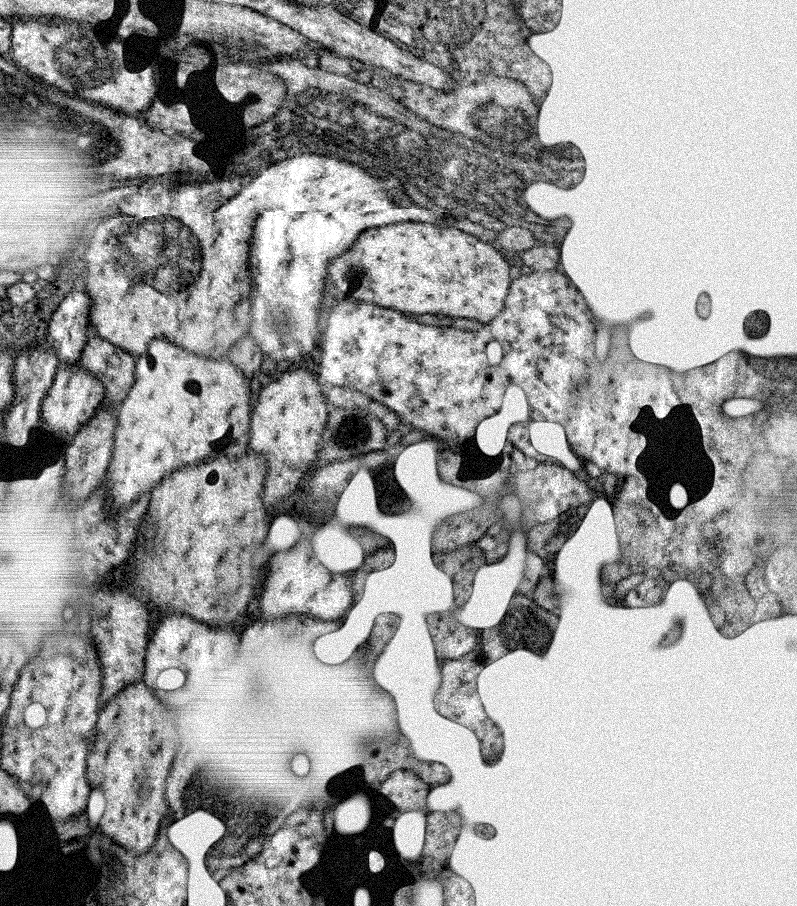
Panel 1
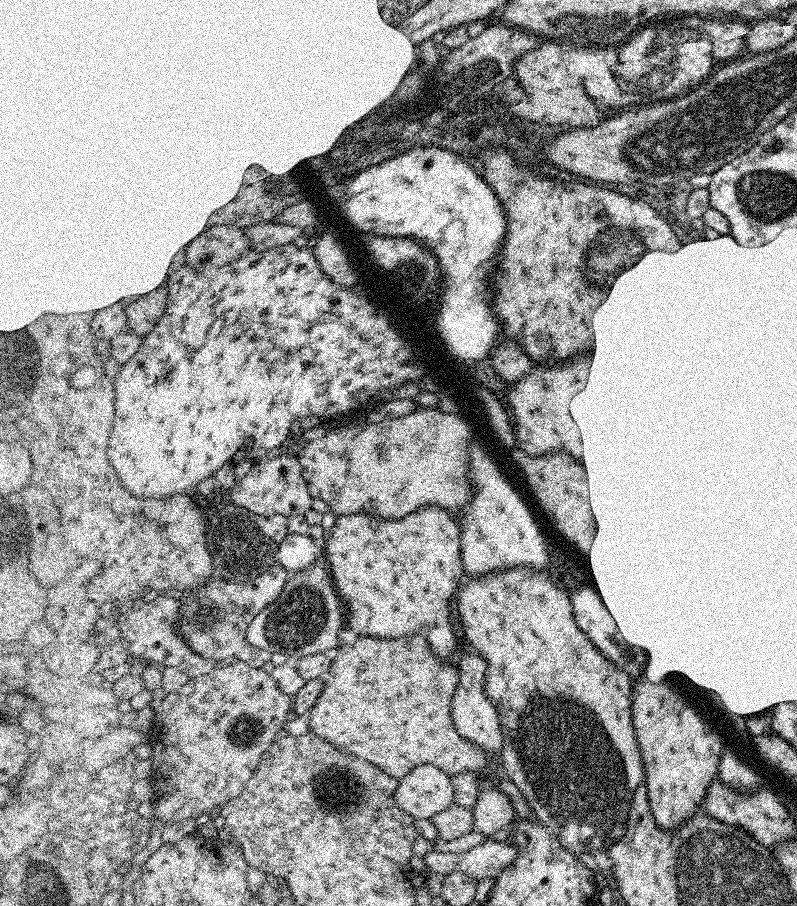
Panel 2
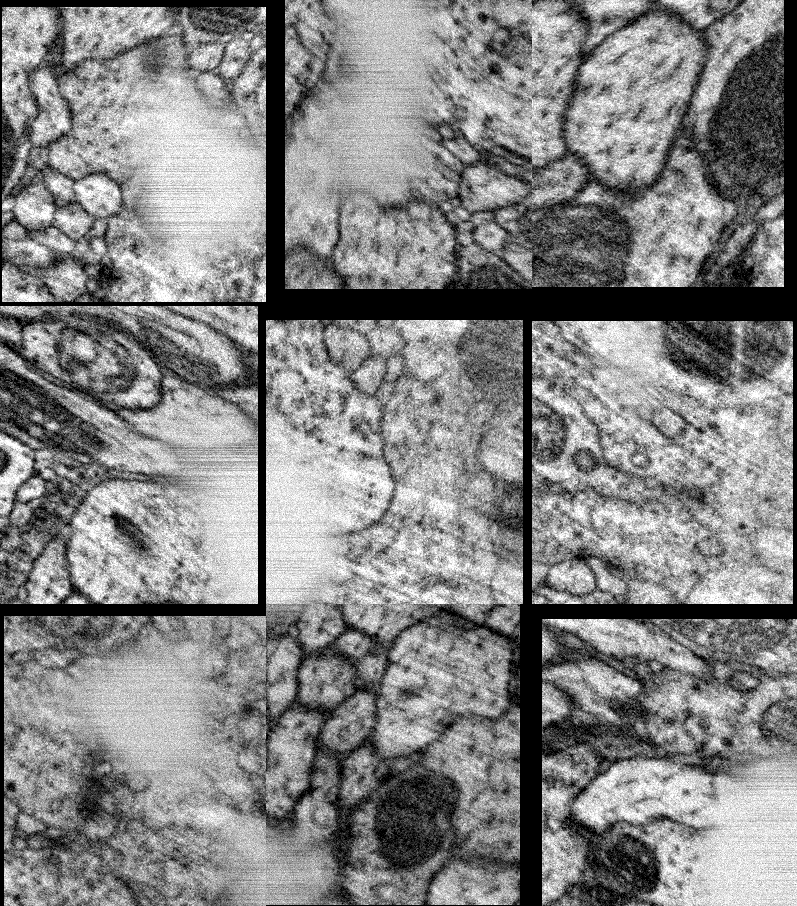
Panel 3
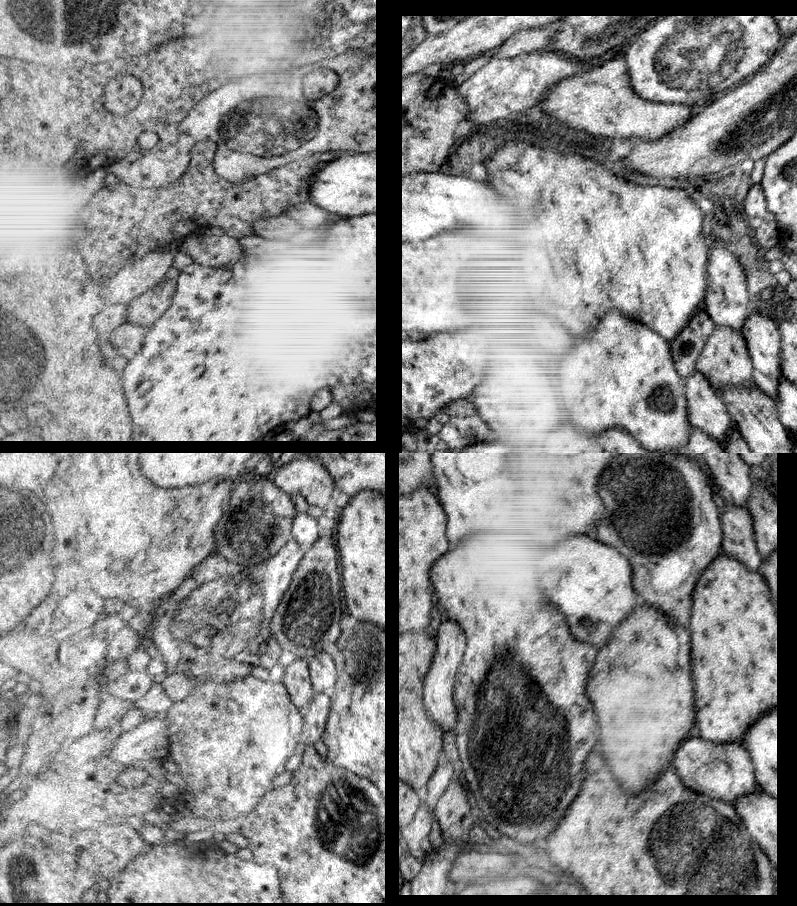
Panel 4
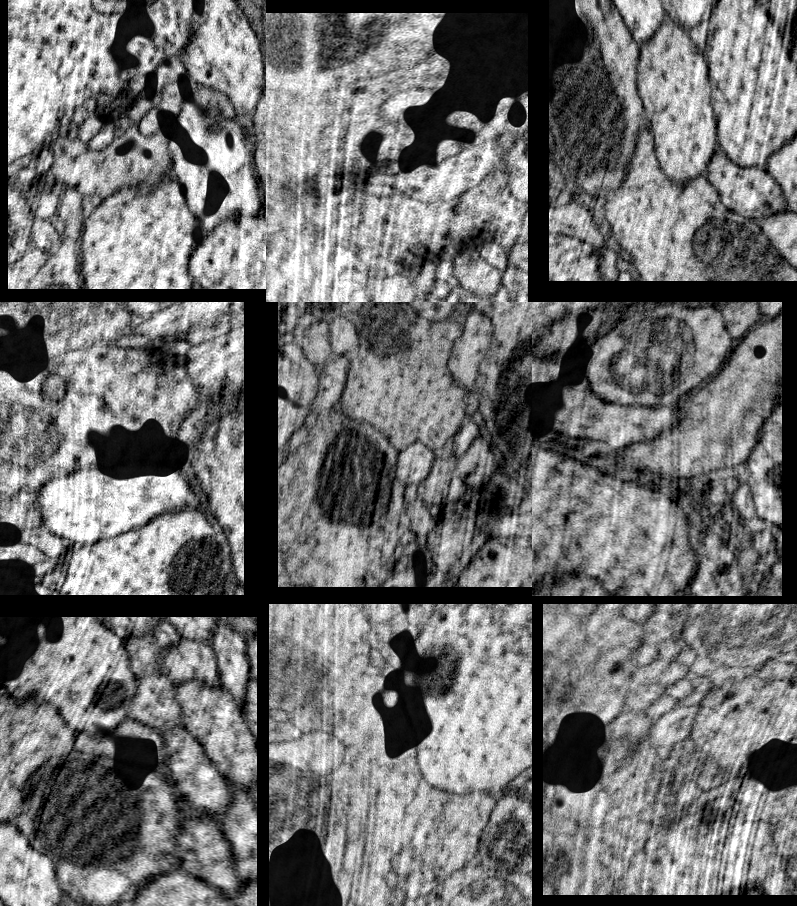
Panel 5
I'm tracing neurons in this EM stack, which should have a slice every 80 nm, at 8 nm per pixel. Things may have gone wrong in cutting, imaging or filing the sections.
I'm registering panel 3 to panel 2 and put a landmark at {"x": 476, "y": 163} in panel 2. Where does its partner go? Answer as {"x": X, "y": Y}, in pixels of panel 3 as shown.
{"x": 588, "y": 773}

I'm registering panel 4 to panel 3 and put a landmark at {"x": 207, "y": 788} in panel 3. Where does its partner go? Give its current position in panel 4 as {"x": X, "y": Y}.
{"x": 56, "y": 777}

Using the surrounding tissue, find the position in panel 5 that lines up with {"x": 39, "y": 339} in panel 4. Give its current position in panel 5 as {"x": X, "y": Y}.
{"x": 327, "y": 657}

